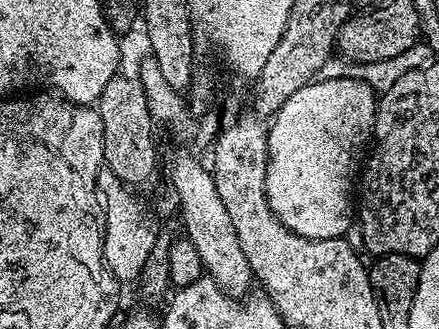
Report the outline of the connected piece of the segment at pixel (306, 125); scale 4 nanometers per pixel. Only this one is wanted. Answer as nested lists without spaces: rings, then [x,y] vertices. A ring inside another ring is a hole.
[[[347,74],[336,76],[333,80],[324,79],[317,78],[311,84],[302,86],[302,90],[294,90],[294,94],[290,94],[290,98],[286,98],[286,102],[282,102],[282,106],[271,117],[268,124],[268,161],[266,162],[266,184],[264,189],[266,190],[266,198],[270,202],[270,210],[274,210],[274,214],[282,222],[282,226],[294,230],[294,234],[302,234],[302,238],[338,240],[354,224],[354,181],[357,179],[358,165],[361,163],[360,151],[363,150],[364,143],[366,143],[366,148],[366,145],[372,140],[372,127],[376,117],[378,96],[364,80],[353,80]]]

